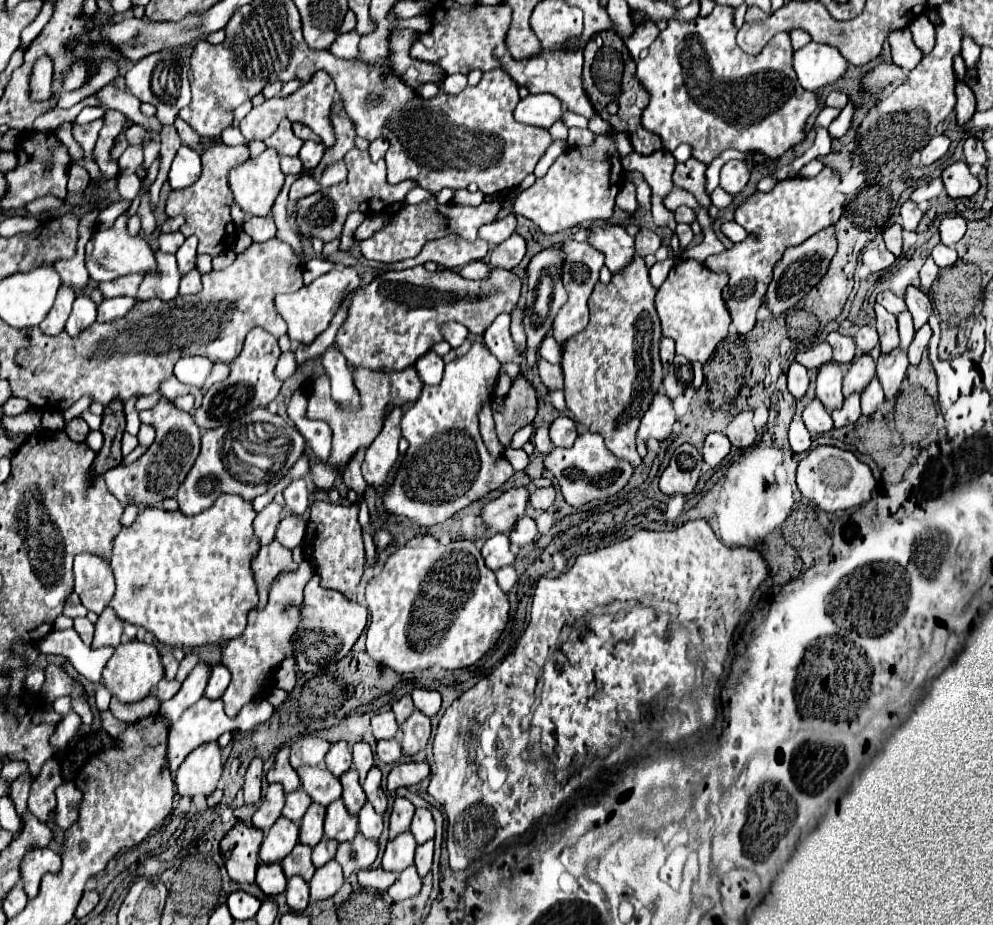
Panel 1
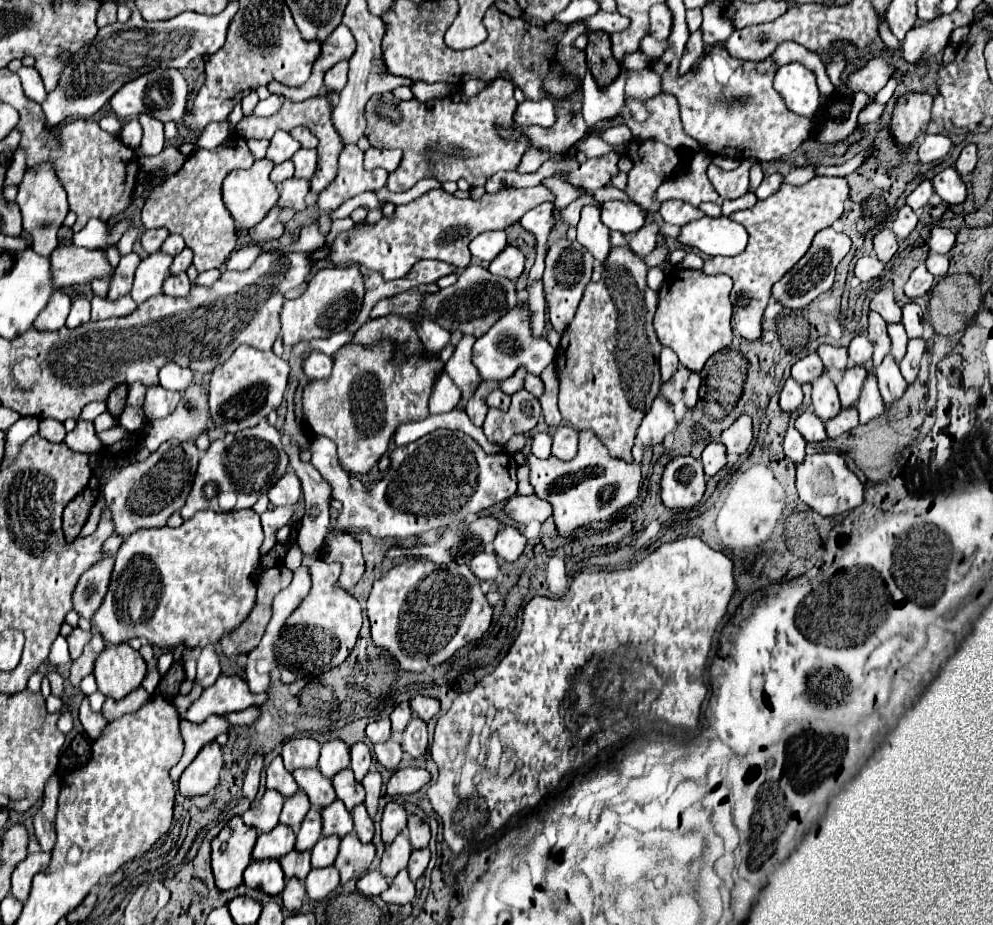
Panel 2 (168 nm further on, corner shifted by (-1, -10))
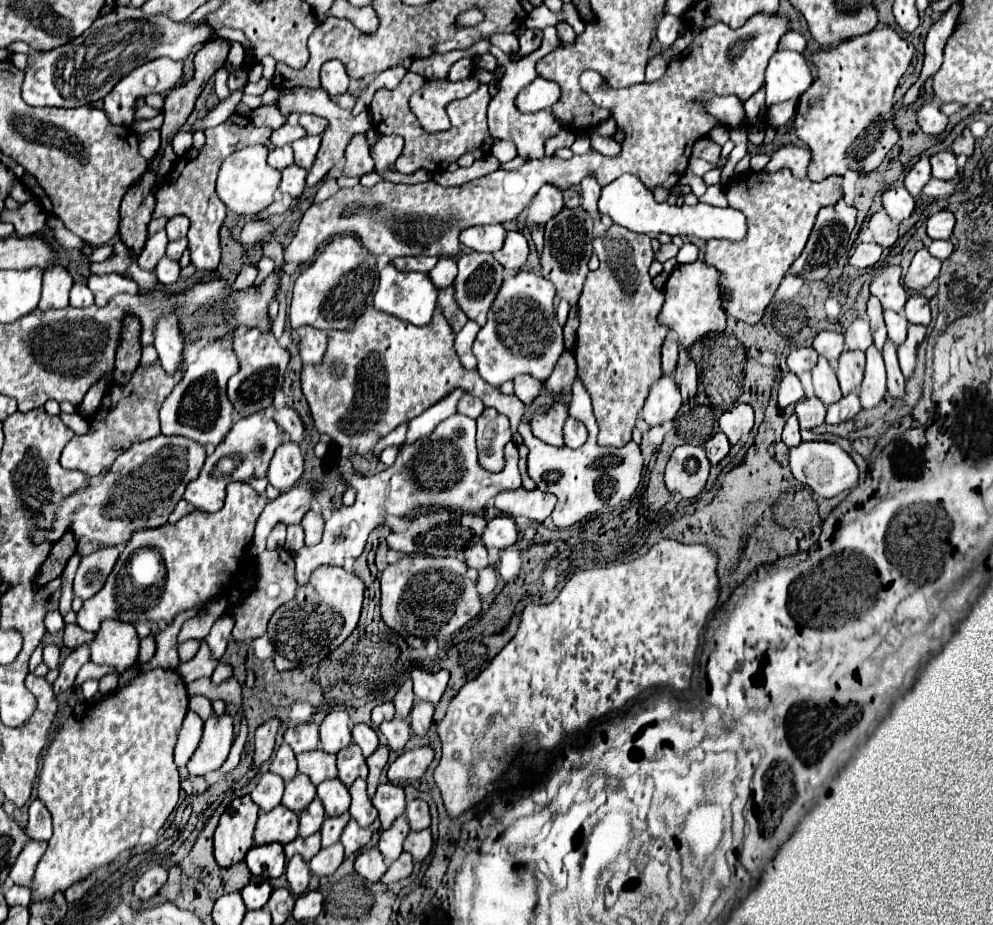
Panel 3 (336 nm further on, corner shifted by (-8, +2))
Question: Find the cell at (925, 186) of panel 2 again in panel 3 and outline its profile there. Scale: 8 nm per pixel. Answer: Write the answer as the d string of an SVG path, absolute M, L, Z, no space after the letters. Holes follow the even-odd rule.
M922 156L922 158L910 168L910 172L906 174L906 178L904 178L904 188L906 188L914 198L918 198L922 186L924 186L928 180L930 180L930 162L928 162L926 156Z

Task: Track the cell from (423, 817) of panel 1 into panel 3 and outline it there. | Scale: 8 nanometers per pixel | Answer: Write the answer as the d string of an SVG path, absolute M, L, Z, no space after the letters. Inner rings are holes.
M420 798L408 800L406 802L406 818L410 822L410 830L420 832L424 828L430 826L430 812L428 812L428 804Z

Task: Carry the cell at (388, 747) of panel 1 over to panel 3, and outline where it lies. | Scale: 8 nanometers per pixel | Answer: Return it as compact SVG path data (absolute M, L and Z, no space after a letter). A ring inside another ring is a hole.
M400 716L380 724L378 728L386 736L388 746L392 750L402 750L404 744L408 742L408 738L410 738L410 724L408 724L408 720L400 720Z

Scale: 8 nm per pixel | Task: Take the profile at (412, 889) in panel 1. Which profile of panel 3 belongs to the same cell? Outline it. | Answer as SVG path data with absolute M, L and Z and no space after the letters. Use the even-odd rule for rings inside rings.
M402 852L400 858L388 866L388 870L384 872L384 876L380 880L384 884L392 884L392 882L398 882L402 878L408 878L410 872L412 872L412 866L414 866L412 856L408 852Z

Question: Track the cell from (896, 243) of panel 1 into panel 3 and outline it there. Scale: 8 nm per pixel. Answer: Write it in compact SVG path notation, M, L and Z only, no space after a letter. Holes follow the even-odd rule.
M884 210L870 216L868 228L874 236L874 242L878 242L882 248L890 248L898 240L898 226L888 218L888 214L884 214Z

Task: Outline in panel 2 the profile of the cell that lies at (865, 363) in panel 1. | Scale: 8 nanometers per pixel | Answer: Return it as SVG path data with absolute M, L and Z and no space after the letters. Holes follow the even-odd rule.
M851 366L845 370L843 378L837 384L843 408L849 408L857 402L861 388L863 388L863 382L865 382L865 376L867 376L867 370L863 366Z

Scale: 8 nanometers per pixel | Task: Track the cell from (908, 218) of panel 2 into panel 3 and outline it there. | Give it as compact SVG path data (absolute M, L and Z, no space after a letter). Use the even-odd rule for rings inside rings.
M888 188L882 194L882 206L888 212L888 216L892 218L892 222L900 224L902 220L906 220L912 210L914 210L914 198L910 196L910 192L906 188Z

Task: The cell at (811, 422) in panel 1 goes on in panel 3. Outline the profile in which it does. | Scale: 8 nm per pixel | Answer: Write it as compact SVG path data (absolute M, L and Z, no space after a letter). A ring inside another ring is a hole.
M814 396L814 398L802 398L796 404L796 416L800 422L800 428L814 428L824 424L824 416L826 416L826 406Z

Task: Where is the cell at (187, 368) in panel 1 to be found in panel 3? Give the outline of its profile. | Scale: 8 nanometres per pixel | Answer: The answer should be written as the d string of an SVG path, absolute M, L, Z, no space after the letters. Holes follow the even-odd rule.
M174 314L160 316L154 324L154 348L158 352L158 358L162 362L164 372L172 374L182 360L184 352L184 340L180 338L178 330L178 318Z

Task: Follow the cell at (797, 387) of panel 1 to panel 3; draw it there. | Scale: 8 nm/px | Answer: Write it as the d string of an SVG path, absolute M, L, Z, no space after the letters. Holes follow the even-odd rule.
M788 372L780 380L780 386L778 386L778 406L786 408L788 404L796 404L802 398L804 398L804 390L802 390L802 384L800 384L798 376Z

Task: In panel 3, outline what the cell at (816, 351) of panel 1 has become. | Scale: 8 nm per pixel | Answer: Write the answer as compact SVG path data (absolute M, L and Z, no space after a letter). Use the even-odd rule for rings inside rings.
M796 348L788 354L786 364L788 364L790 372L804 374L816 366L816 360L818 360L818 354L814 352L814 348Z

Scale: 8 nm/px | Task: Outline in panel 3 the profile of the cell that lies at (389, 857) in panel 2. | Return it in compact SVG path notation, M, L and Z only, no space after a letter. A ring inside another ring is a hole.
M398 816L398 820L392 822L392 828L380 832L378 848L380 848L386 864L392 864L402 854L402 842L408 836L408 832L410 832L410 826L404 816Z

